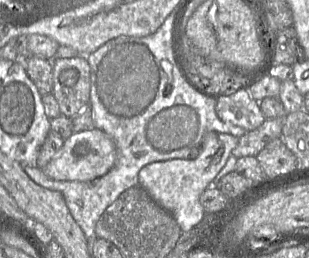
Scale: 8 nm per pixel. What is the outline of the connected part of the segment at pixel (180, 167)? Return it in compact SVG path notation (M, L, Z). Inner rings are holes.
M208 132L202 142L202 151L196 159L172 159L150 163L139 171L138 185L159 206L172 214L182 232L188 232L204 218L205 211L200 203L200 196L224 167L238 140L239 138L230 134Z

